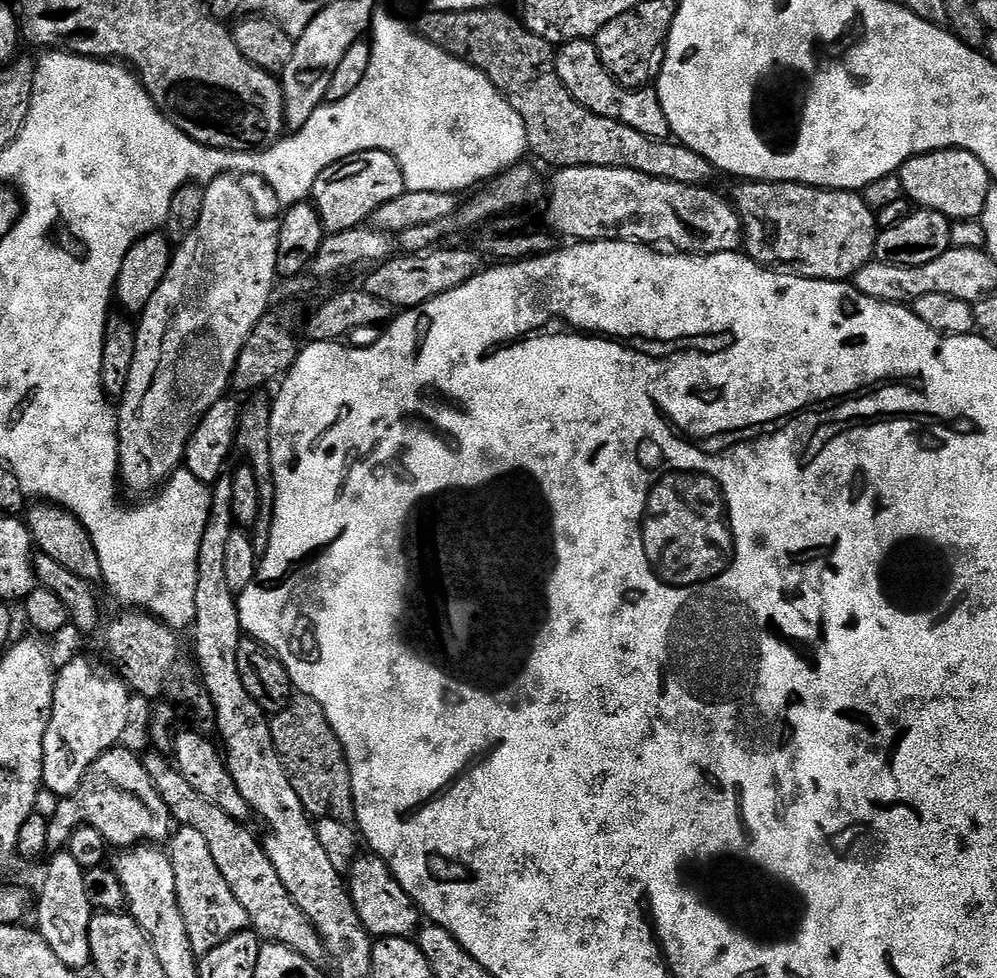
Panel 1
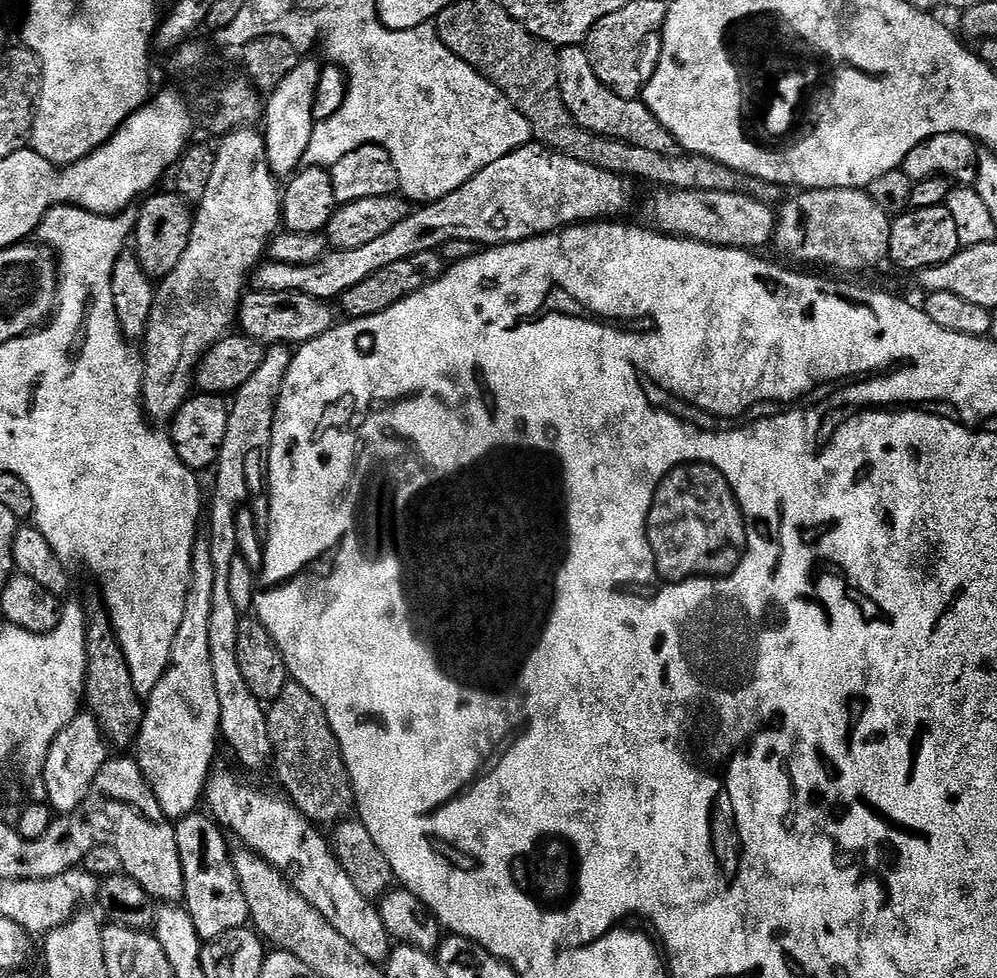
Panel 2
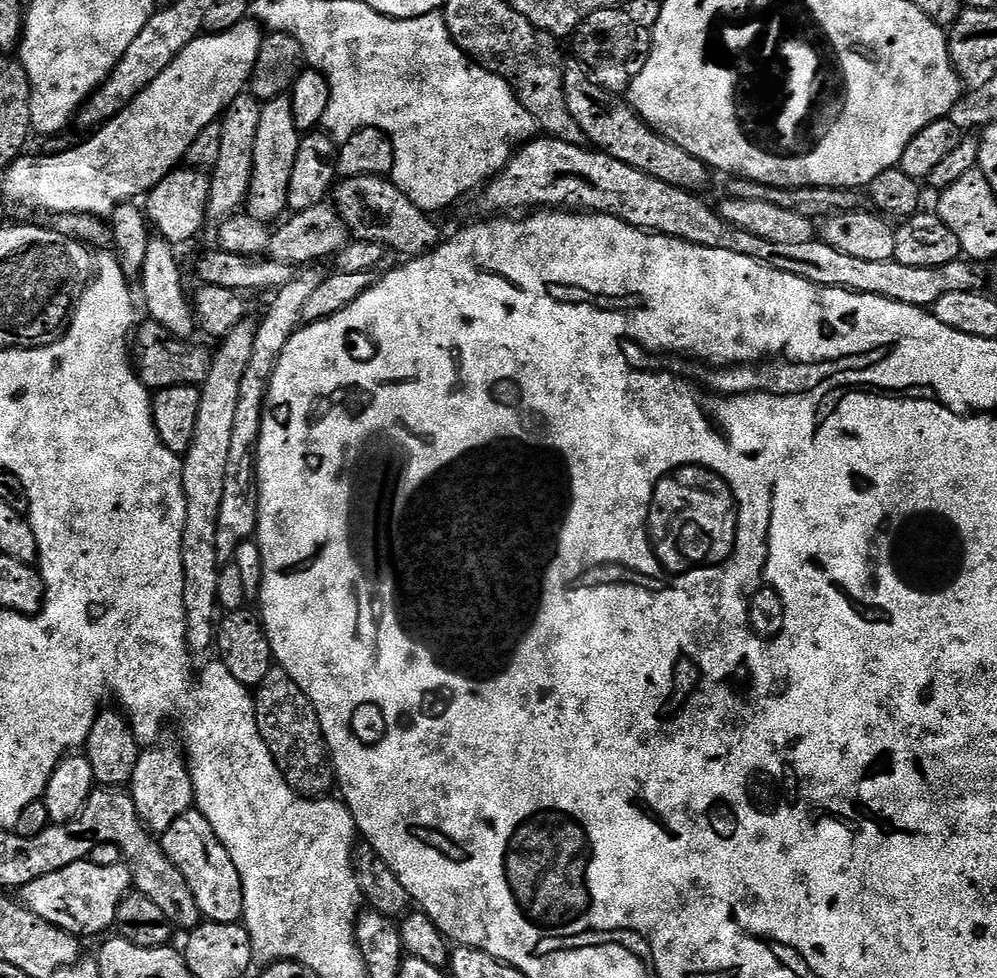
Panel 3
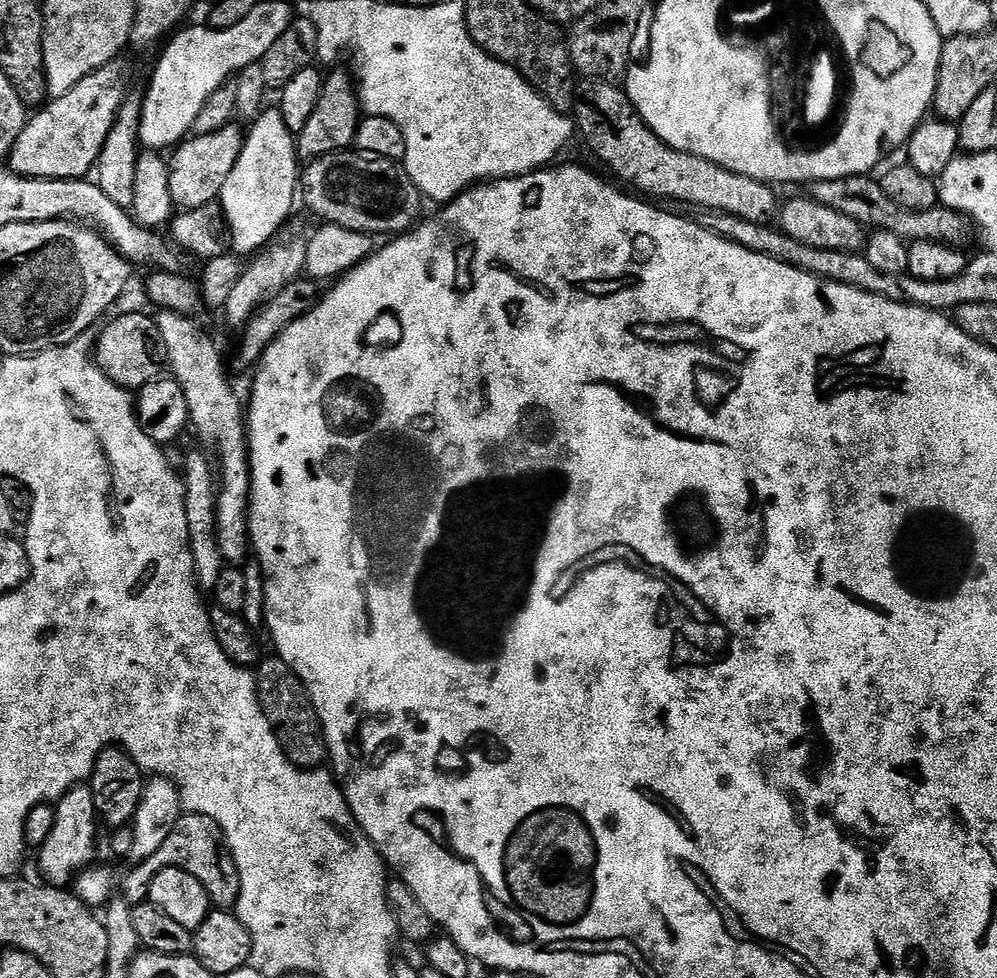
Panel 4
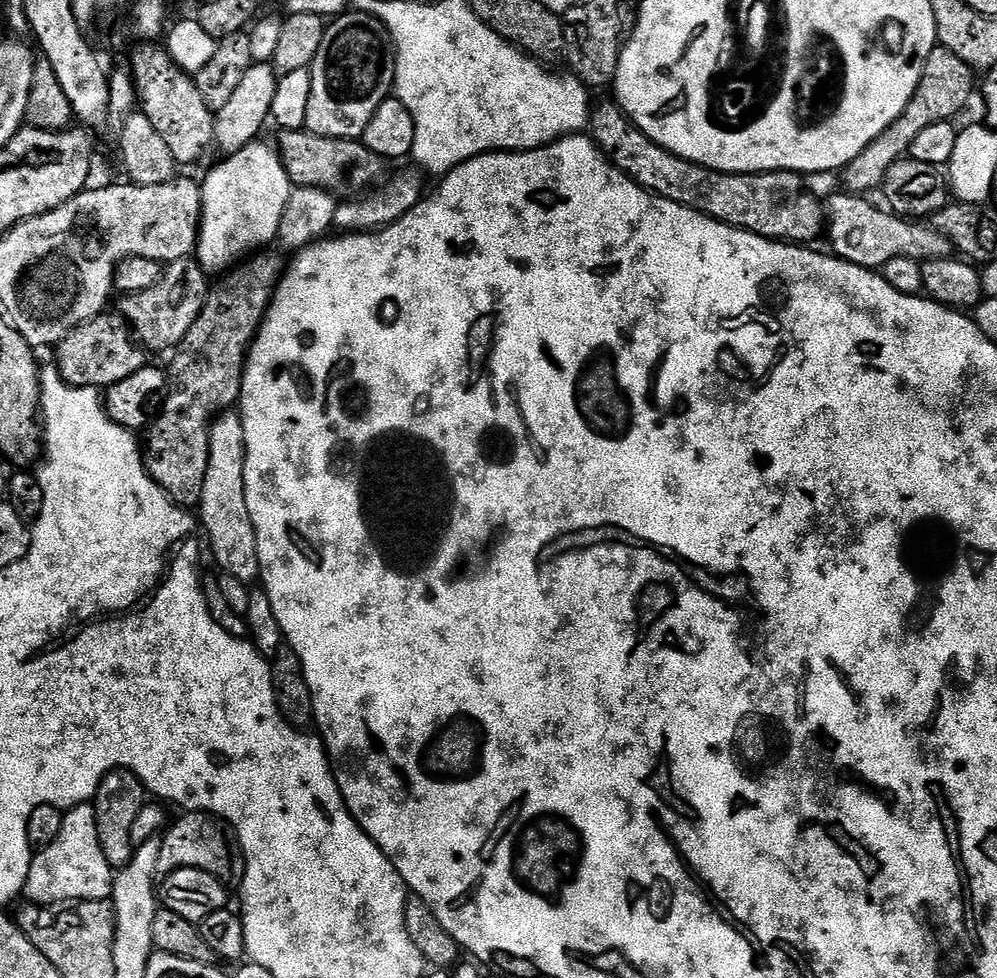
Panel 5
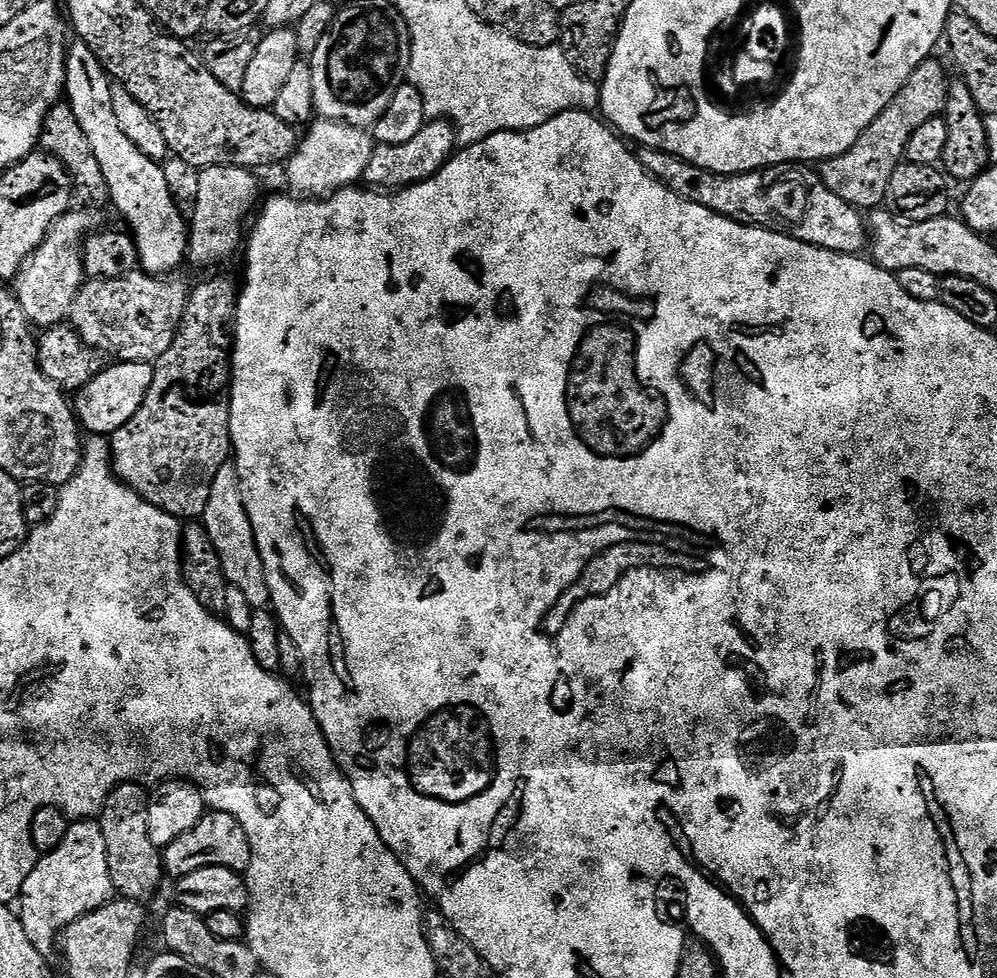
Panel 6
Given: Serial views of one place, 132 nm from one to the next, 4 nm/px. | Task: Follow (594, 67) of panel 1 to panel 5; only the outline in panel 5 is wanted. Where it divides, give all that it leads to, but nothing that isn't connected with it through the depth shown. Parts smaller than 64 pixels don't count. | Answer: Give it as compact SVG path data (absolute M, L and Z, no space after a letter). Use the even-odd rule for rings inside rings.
M615 102L596 104L592 109L590 135L596 145L604 151L614 167L625 172L631 180L638 182L648 192L666 198L670 202L678 202L687 208L698 210L710 218L747 232L764 236L768 240L795 242L801 246L811 245L811 240L823 237L826 232L826 208L814 193L808 189L808 184L799 172L715 172L701 164L678 158L674 153L667 152L658 146L642 130L638 130L632 119L621 110Z

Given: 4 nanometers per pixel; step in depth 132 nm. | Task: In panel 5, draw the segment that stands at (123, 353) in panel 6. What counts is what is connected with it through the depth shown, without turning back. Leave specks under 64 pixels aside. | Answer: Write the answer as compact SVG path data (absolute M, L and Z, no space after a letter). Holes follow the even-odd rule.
M175 260L163 269L158 286L124 296L118 312L128 321L136 339L149 353L164 352L167 348L172 350L179 346L182 338L186 338L190 326L194 326L194 318L202 314L209 287L209 277L200 267L199 260Z

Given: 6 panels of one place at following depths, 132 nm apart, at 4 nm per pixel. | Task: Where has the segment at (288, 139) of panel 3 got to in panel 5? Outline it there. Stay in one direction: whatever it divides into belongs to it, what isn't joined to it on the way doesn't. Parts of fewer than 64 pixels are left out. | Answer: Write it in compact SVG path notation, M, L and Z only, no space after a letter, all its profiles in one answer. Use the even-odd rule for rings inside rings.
M253 142L247 144L242 150L231 153L224 161L221 162L217 168L212 169L208 177L202 180L202 187L200 193L202 194L202 218L200 219L200 237L196 243L196 250L194 253L195 259L199 260L200 267L204 269L205 273L215 274L223 273L225 270L231 269L233 266L241 263L242 258L247 257L249 254L255 254L261 250L267 249L268 244L277 239L280 235L280 223L282 222L282 214L286 210L286 202L290 202L290 194L294 185L290 182L290 178L284 169L283 159L275 147L272 148L268 144L260 144L261 142Z

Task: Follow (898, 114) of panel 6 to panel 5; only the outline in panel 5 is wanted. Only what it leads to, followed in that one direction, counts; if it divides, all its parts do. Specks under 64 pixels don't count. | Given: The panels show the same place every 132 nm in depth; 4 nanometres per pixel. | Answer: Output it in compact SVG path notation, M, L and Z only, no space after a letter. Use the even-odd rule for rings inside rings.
M937 46L926 62L926 70L922 70L922 82L918 82L918 90L903 114L883 136L877 138L866 151L858 154L858 158L854 158L854 162L850 162L842 169L843 191L864 198L872 194L868 192L874 191L875 188L876 191L883 189L890 166L908 156L914 138L918 138L922 130L927 130L938 122L952 122L957 119L955 116L972 100L972 87L975 84L977 87L978 84L975 78L977 79L974 69L966 62L962 62L958 54L950 54L950 50Z

